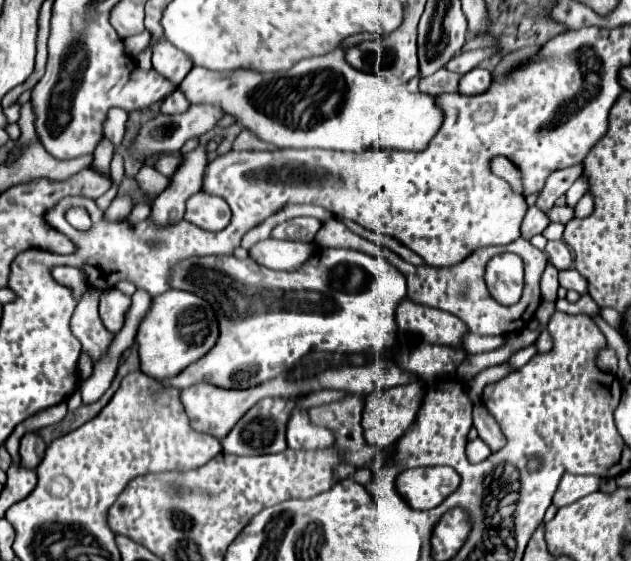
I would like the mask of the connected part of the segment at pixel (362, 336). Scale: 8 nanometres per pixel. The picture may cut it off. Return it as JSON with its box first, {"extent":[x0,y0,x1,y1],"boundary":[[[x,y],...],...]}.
{"extent":[164,247,406,389],"boundary":[[[334,247],[320,249],[318,253],[314,253],[314,255],[312,255],[300,269],[296,269],[296,271],[272,271],[272,269],[266,269],[266,267],[258,265],[258,263],[252,261],[250,257],[248,257],[248,259],[236,259],[236,257],[198,257],[198,259],[186,259],[186,261],[182,261],[182,263],[174,269],[172,287],[200,295],[202,299],[206,299],[206,301],[216,309],[216,317],[218,317],[218,323],[220,323],[220,337],[218,337],[218,341],[216,341],[216,347],[212,347],[212,351],[210,351],[208,355],[204,355],[204,359],[198,359],[198,363],[192,363],[192,367],[186,367],[180,375],[170,377],[170,379],[164,379],[164,385],[168,385],[168,387],[190,387],[192,383],[206,381],[206,383],[212,383],[212,385],[216,385],[216,387],[248,389],[248,387],[260,385],[262,381],[274,379],[274,377],[282,375],[284,371],[286,371],[286,373],[292,371],[292,367],[296,367],[302,357],[306,357],[308,353],[314,353],[314,351],[320,351],[320,353],[322,353],[322,351],[328,351],[328,353],[360,353],[360,351],[366,351],[366,349],[384,351],[384,349],[392,347],[396,341],[400,341],[400,331],[398,331],[396,321],[394,321],[394,311],[396,311],[398,303],[406,297],[406,279],[404,279],[404,275],[402,275],[396,267],[392,267],[388,261],[378,259],[378,257],[372,257],[372,255],[362,253],[362,251],[354,251],[354,249],[334,249]]]}

